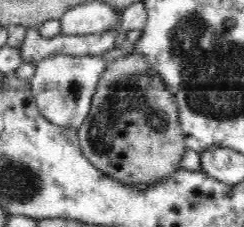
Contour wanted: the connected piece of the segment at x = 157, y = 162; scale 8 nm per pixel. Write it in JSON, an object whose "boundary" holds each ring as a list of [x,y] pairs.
{"boundary":[[[140,52],[107,61],[90,115],[77,132],[83,155],[93,168],[141,191],[178,171],[187,150],[174,96],[160,77],[151,72]]]}

